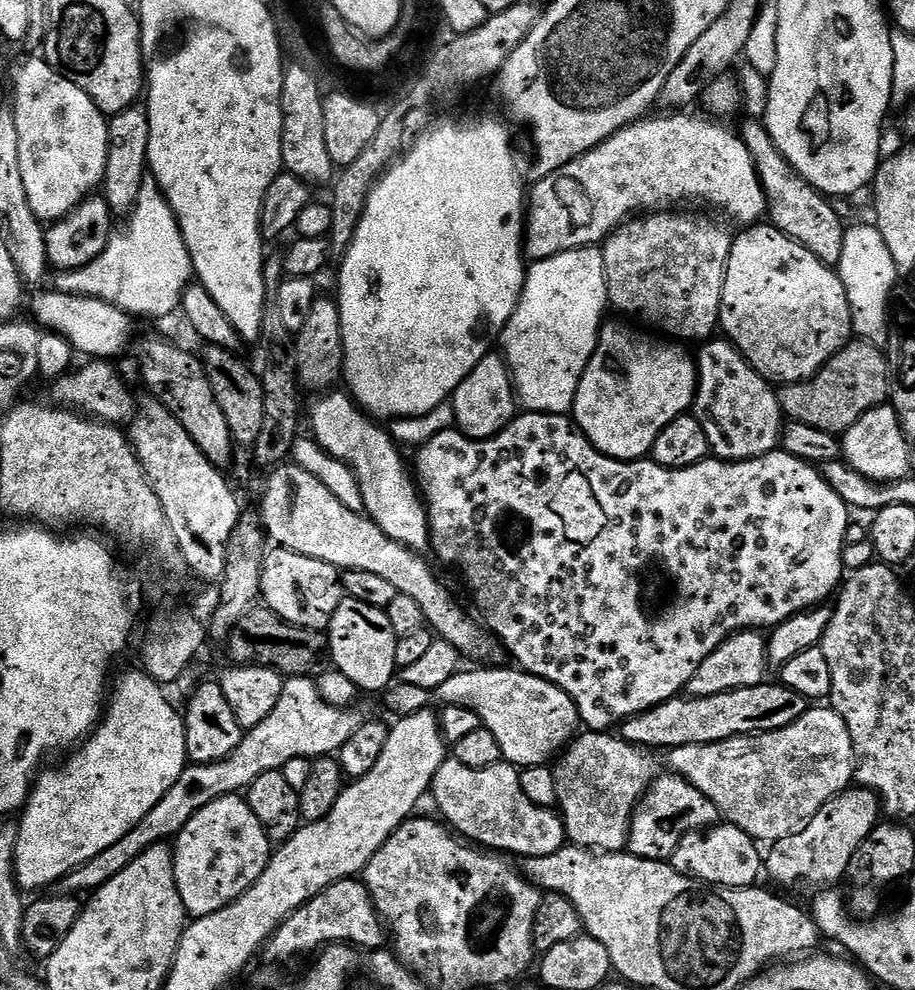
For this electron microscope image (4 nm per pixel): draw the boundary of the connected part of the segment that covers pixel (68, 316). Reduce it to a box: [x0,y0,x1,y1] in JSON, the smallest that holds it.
[32,290,133,362]

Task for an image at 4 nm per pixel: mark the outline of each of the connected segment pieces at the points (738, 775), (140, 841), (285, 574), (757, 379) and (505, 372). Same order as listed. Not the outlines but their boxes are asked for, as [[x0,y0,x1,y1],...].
[[667,706,854,842],[63,676,358,894],[260,547,345,633],[694,338,782,462],[451,354,518,440]]

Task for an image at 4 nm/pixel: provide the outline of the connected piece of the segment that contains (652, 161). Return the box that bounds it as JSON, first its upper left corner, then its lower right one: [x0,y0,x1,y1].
[522,115,768,261]

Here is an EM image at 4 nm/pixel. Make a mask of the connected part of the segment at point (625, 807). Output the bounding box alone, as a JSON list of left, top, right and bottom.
[552,730,646,854]

